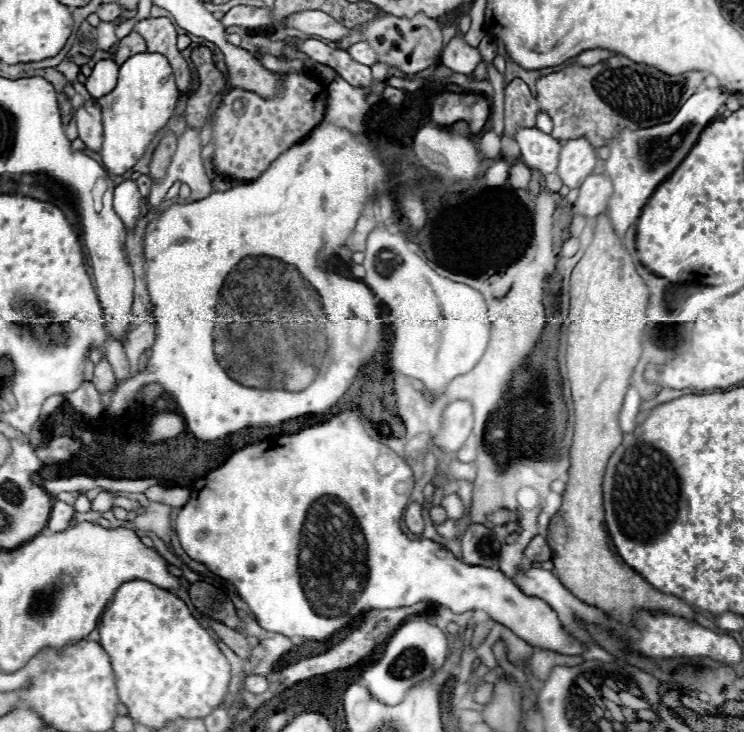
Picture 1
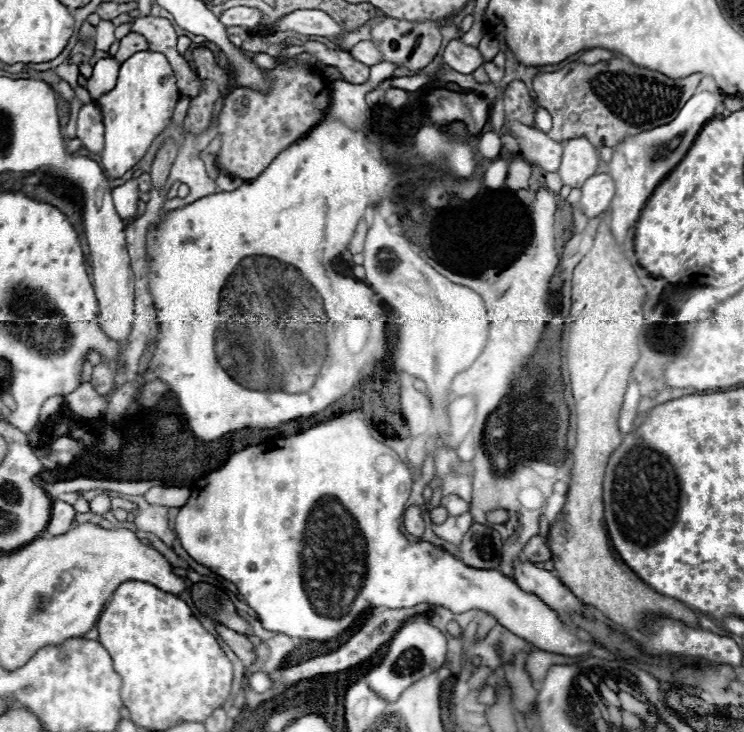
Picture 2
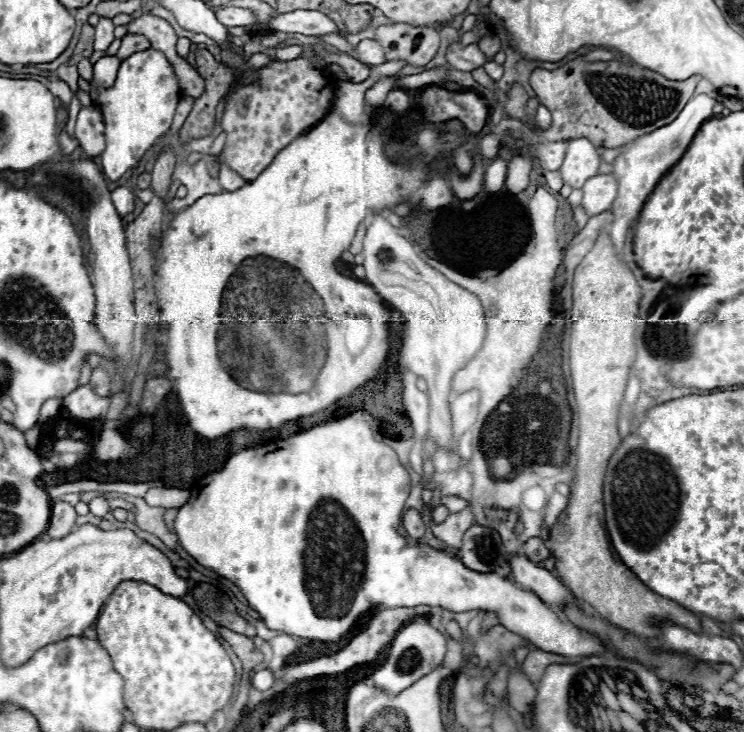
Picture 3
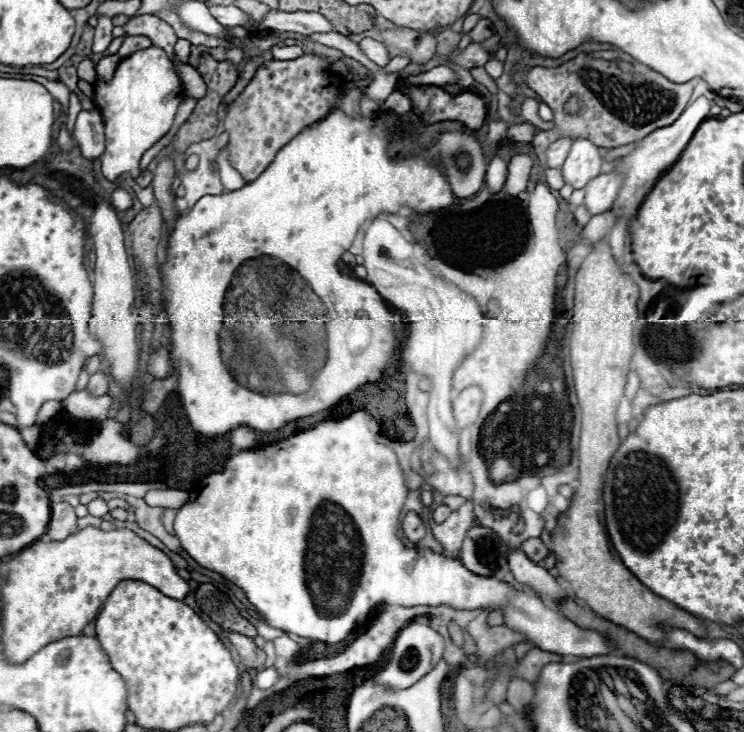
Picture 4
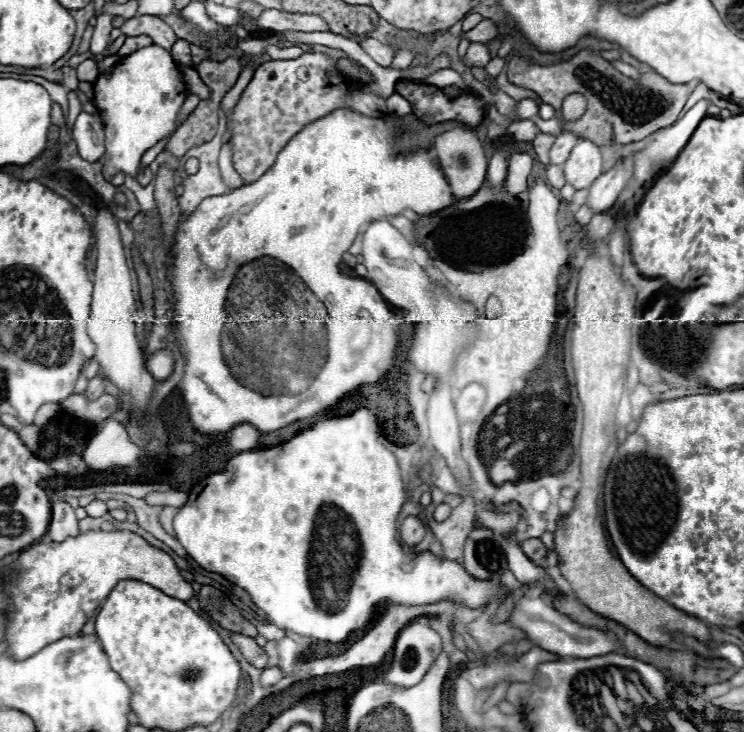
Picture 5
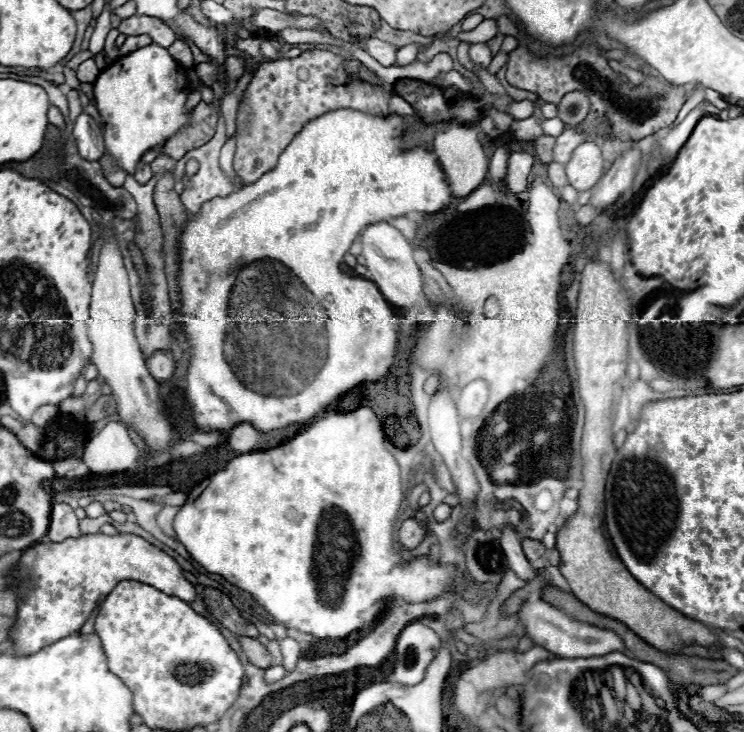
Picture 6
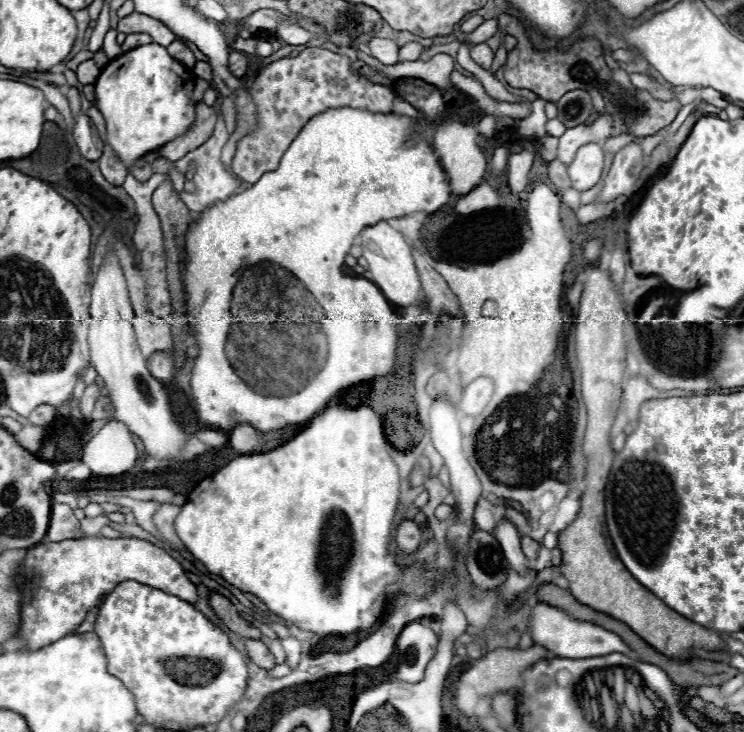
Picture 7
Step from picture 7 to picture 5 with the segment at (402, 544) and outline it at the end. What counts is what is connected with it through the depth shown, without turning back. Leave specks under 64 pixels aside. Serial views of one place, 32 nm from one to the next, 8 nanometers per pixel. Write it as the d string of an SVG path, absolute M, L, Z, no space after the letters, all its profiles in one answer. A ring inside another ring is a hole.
M406 516L406 520L402 522L400 526L400 532L402 532L402 542L408 544L408 546L416 546L424 534L426 534L426 528L424 524L420 522L418 516Z

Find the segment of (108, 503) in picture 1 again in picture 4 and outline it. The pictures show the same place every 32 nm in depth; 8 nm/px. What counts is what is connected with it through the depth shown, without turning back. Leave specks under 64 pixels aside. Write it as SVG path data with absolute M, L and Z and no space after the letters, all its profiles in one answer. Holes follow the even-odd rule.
M96 498L96 500L88 502L88 512L90 512L92 516L98 516L98 518L102 518L102 516L104 516L104 514L108 514L110 510L108 510L108 504L106 504L106 500L102 500L102 498Z

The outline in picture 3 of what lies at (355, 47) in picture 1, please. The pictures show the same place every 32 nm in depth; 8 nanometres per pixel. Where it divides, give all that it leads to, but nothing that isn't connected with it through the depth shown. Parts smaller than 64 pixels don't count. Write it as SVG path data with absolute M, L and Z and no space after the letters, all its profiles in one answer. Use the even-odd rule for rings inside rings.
M362 40L360 44L356 44L356 54L358 54L360 62L372 64L372 66L386 62L384 60L384 50L374 40Z

